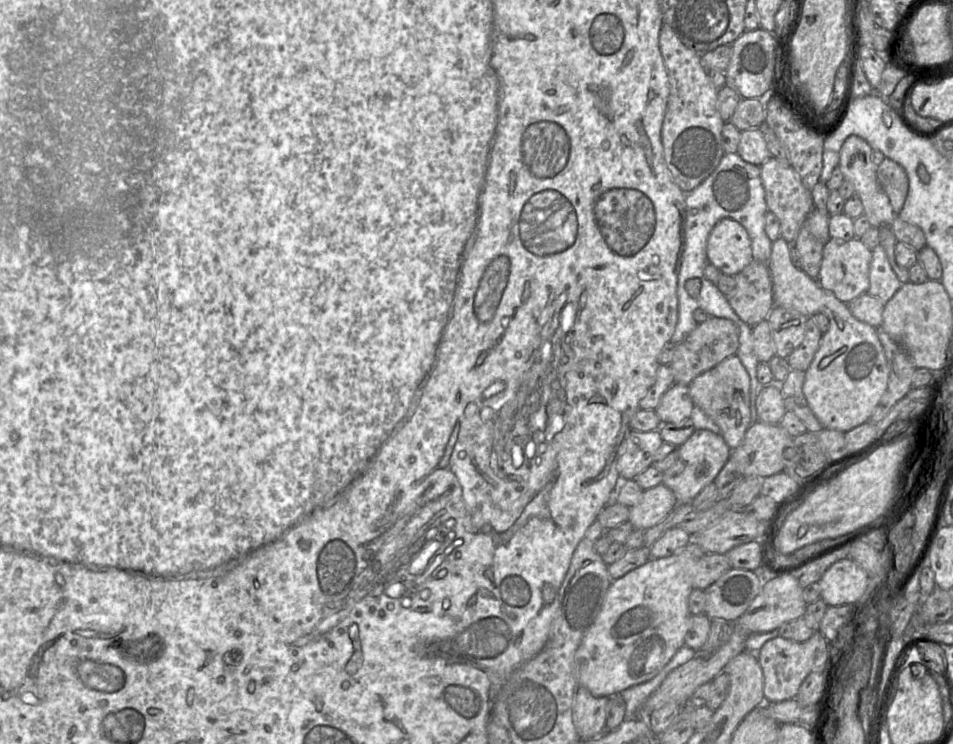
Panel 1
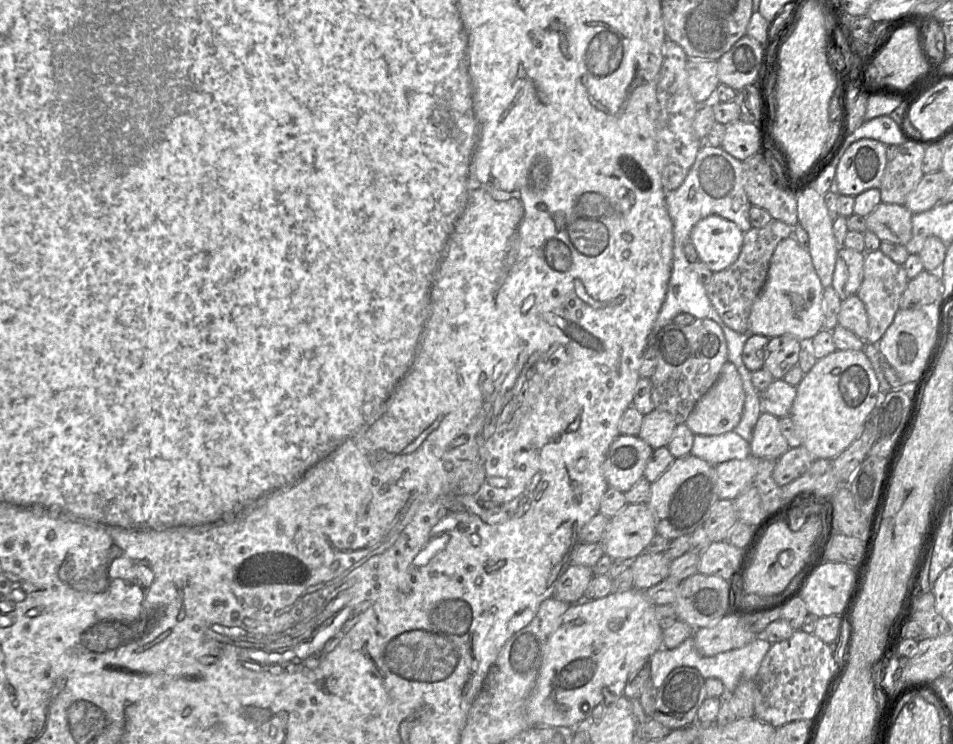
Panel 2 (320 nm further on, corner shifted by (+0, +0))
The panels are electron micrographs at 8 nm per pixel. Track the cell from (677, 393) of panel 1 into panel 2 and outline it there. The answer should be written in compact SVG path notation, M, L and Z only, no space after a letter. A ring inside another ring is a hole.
M654 409L649 414L644 415L638 436L653 449L667 447L676 426L677 423L670 413Z

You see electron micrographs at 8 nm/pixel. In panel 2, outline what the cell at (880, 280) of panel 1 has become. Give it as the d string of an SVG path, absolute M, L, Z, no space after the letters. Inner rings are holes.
M880 250L865 253L864 277L856 295L864 303L868 316L869 334L866 343L879 343L900 309L900 300L908 282L903 265L896 264Z

